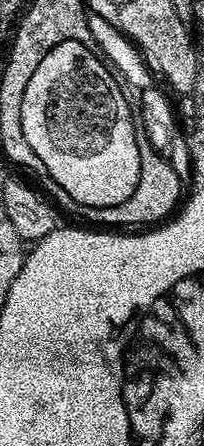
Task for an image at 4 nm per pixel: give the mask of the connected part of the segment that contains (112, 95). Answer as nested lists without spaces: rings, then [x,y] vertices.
[[[79,42],[56,44],[24,88],[22,101],[22,127],[24,140],[32,144],[32,152],[44,163],[46,177],[56,180],[64,192],[80,206],[115,206],[132,196],[140,180],[140,152],[136,148],[134,114],[130,110],[131,99],[112,73],[109,65],[89,46]]]

